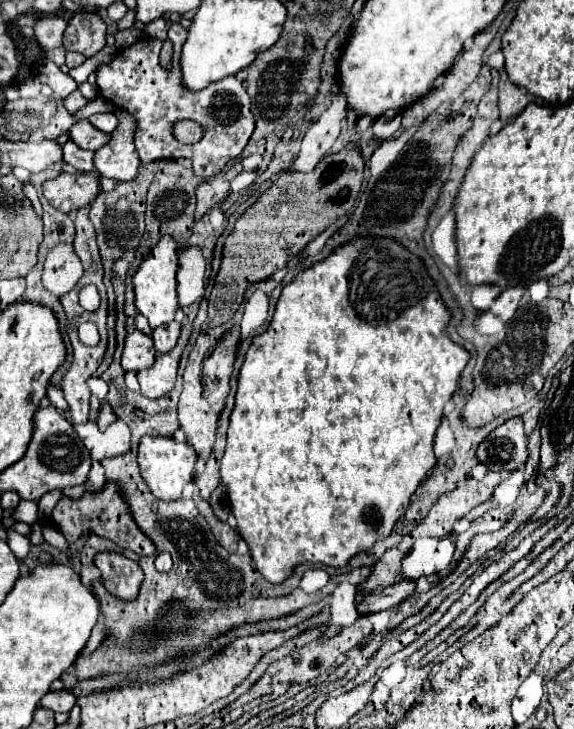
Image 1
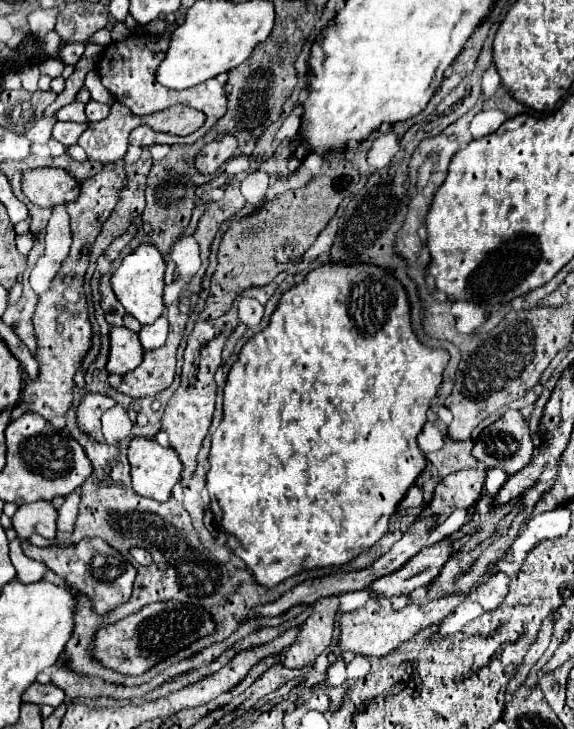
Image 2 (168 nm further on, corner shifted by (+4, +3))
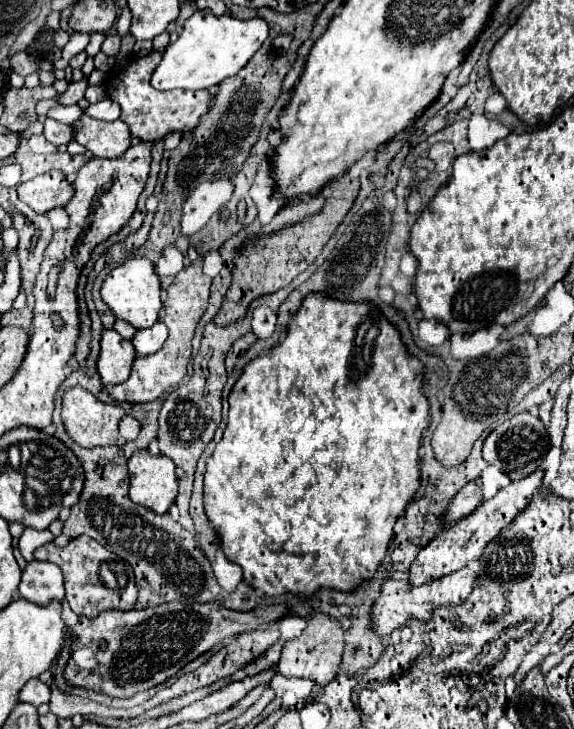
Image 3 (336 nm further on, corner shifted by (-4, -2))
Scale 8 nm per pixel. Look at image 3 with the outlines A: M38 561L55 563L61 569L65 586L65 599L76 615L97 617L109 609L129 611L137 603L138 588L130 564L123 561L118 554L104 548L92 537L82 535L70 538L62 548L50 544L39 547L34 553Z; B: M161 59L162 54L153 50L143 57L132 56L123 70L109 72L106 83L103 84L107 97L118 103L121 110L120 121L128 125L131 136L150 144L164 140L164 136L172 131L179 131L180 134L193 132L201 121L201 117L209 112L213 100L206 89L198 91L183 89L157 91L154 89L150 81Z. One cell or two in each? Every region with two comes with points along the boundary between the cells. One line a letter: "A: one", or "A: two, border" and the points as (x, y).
A: one
B: one

